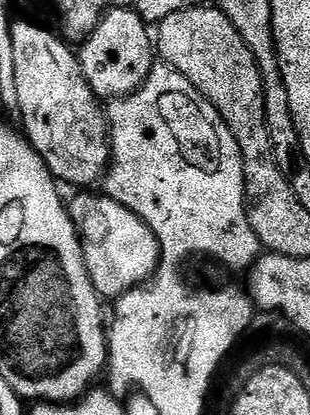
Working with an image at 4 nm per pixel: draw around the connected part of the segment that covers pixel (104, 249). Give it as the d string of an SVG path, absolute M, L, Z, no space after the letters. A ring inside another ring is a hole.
M78 193L74 200L69 200L70 220L74 222L75 227L80 229L82 256L86 262L88 277L92 281L92 285L98 290L98 294L103 300L116 301L121 295L128 294L135 287L141 287L153 280L160 266L162 248L158 246L158 238L154 235L154 230L147 223L142 222L137 213L129 211L114 199L102 195L98 197L86 194L90 193Z

